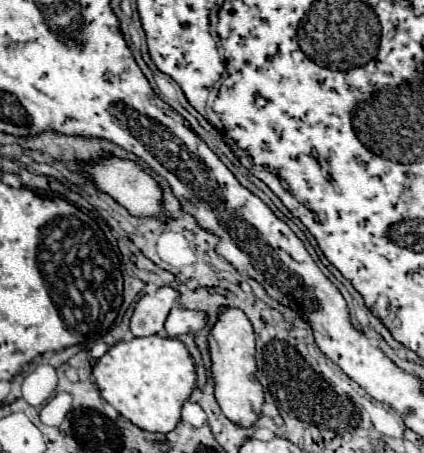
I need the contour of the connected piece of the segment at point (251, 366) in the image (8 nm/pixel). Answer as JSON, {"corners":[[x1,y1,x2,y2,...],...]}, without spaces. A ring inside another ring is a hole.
{"corners":[[237,308,223,310,219,322,213,326,213,332,209,336,209,348,213,360,215,398,223,414,233,424,251,428,261,416,261,408,265,404,265,390,261,382,253,378,253,374,257,374,257,362,255,362,255,336,249,318]]}

